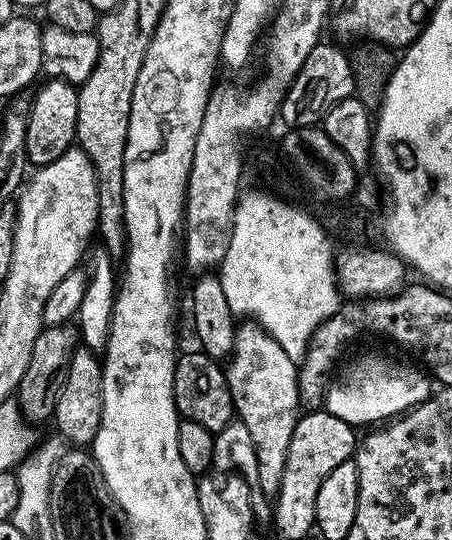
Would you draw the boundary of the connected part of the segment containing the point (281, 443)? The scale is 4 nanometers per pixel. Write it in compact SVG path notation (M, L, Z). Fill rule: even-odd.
M245 321L237 327L233 337L233 349L228 356L229 367L225 371L225 382L233 398L233 410L236 418L247 425L255 453L259 461L259 477L256 486L265 496L276 496L281 487L281 478L285 468L287 449L291 443L291 433L299 418L299 396L297 394L298 364L294 356L288 355L256 321Z

